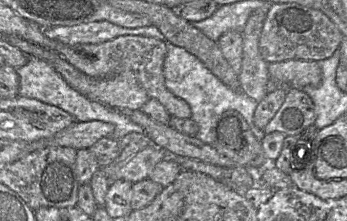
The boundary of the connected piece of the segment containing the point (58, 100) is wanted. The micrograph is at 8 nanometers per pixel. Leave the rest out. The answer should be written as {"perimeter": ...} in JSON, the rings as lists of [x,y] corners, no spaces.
{"perimeter":[[[29,56],[28,62],[24,66],[17,68],[16,72],[19,76],[20,96],[56,106],[72,115],[76,122],[103,121],[112,123],[115,129],[111,138],[118,141],[132,132],[144,133],[144,129],[132,122],[126,114],[117,109],[110,108],[99,101],[91,101],[88,97],[71,88],[63,77],[44,60]]]}

